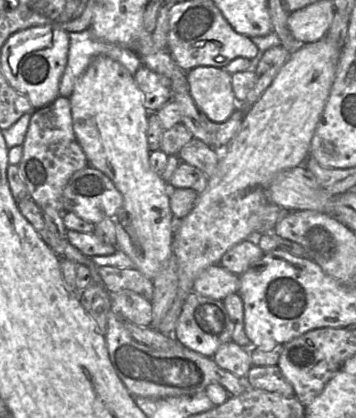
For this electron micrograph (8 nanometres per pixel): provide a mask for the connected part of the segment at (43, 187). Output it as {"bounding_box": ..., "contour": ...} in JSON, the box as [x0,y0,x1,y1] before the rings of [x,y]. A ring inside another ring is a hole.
{"bounding_box":[18,96,88,212],"contour":[[[58,96],[49,105],[33,111],[22,147],[18,167],[29,197],[40,208],[50,206],[64,212],[64,187],[76,171],[88,166],[88,160],[73,131],[69,98]]]}

